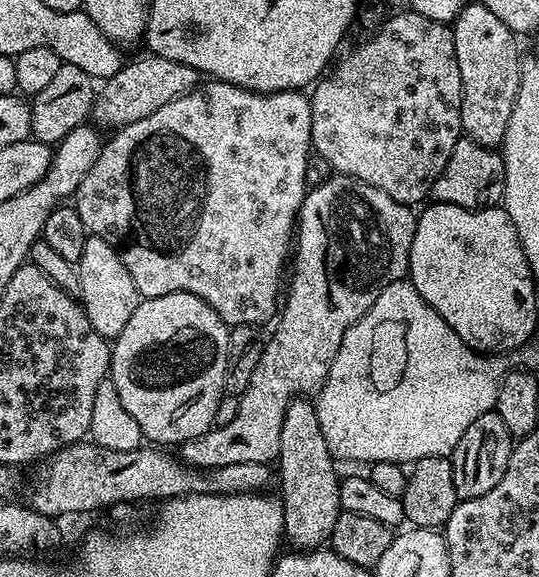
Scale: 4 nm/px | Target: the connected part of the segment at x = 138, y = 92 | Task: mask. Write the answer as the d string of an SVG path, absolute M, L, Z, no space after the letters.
M142 54L142 58L127 63L122 70L114 69L109 77L104 79L102 86L105 87L96 91L91 118L98 127L120 128L135 124L135 120L143 120L151 116L151 112L159 112L163 104L171 104L171 100L198 89L199 75L195 68L179 64L175 60L167 60L158 54Z

